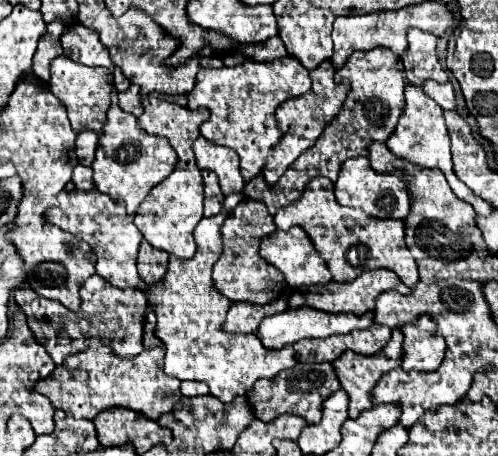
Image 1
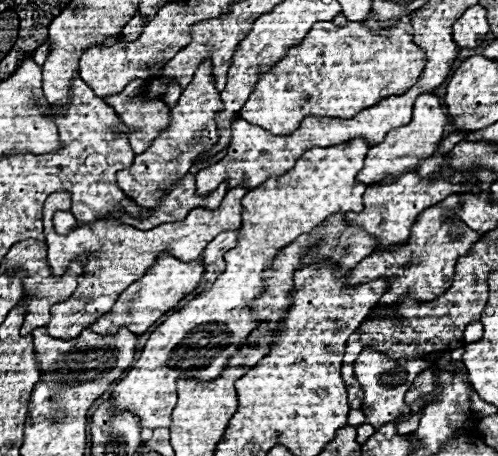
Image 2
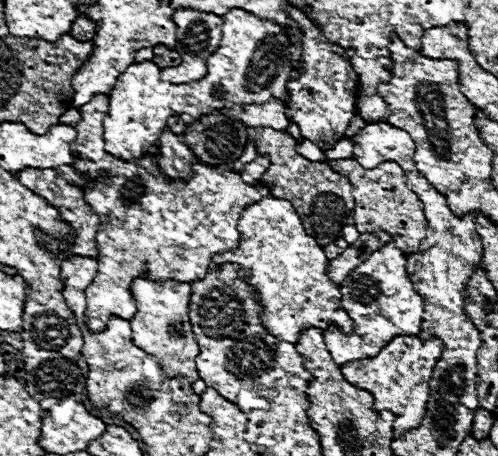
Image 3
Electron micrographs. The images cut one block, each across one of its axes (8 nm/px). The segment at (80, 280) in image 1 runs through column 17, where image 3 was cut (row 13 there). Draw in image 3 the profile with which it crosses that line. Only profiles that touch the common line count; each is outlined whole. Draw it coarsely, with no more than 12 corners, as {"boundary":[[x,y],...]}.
{"boundary":[[240,8],[196,82],[128,66],[110,92],[104,150],[154,148],[170,116],[288,98],[292,44]]}

